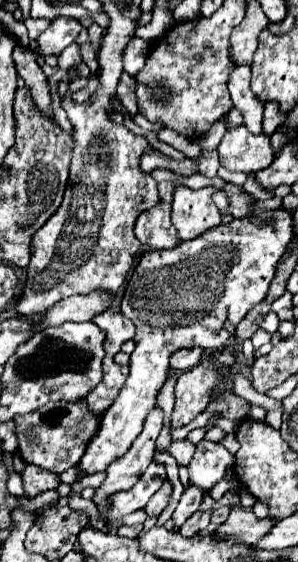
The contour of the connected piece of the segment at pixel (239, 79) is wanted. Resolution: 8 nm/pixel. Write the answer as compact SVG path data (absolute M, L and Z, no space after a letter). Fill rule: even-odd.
M239 66L229 74L227 86L231 92L233 106L243 114L243 124L253 134L263 134L261 130L263 102L257 102L257 98L253 98L253 92L249 90L249 78L251 78L249 66Z

